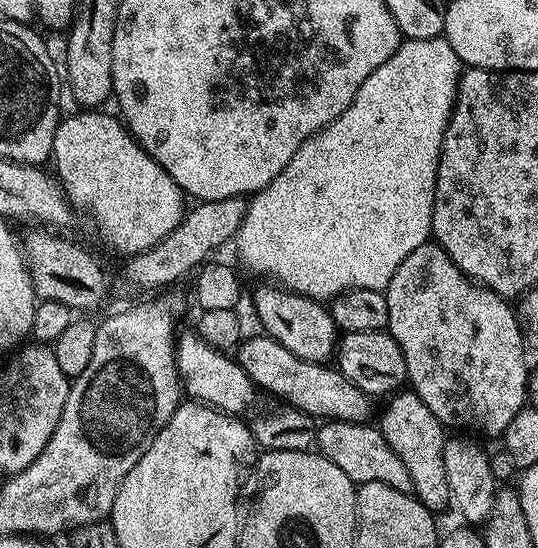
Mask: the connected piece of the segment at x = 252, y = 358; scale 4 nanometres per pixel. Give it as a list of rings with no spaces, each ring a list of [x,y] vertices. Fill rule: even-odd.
[[[245,337],[235,347],[234,361],[243,368],[252,385],[261,391],[270,390],[288,401],[297,411],[311,414],[316,420],[339,420],[342,422],[364,422],[368,414],[369,395],[364,394],[354,383],[341,376],[339,369],[326,368],[327,365],[307,362],[294,352],[282,348],[273,338]]]

